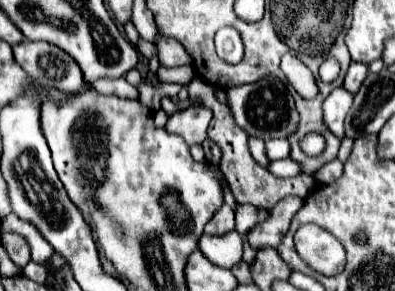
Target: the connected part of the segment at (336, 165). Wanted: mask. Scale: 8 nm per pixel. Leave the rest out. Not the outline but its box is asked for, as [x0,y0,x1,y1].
[314,159,343,184]

